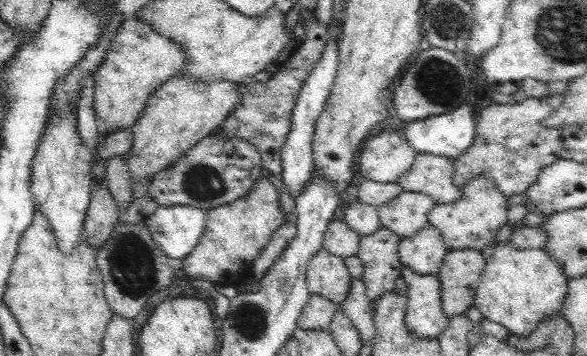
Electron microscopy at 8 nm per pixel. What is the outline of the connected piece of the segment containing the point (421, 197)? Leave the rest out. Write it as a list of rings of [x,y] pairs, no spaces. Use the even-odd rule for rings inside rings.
[[[408,191],[376,208],[380,226],[404,239],[429,226],[427,215],[435,205],[426,192]]]

